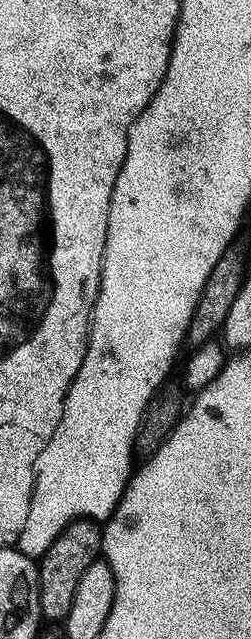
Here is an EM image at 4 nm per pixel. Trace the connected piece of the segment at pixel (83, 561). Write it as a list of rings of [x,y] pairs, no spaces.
[[[94,520],[69,522],[52,540],[48,552],[44,552],[38,567],[38,609],[41,617],[50,622],[61,623],[72,608],[72,599],[76,596],[76,587],[84,572],[94,562],[99,561],[102,553],[103,527]]]

